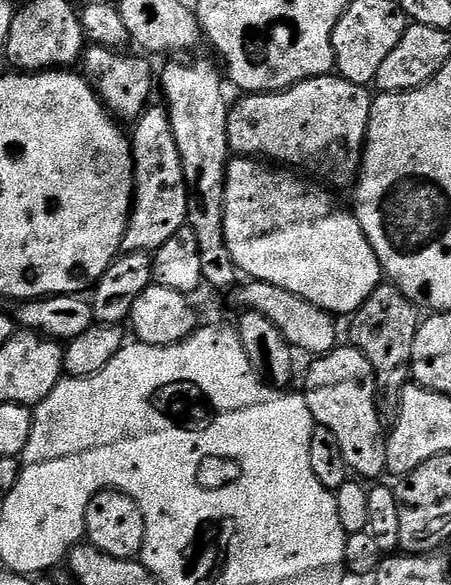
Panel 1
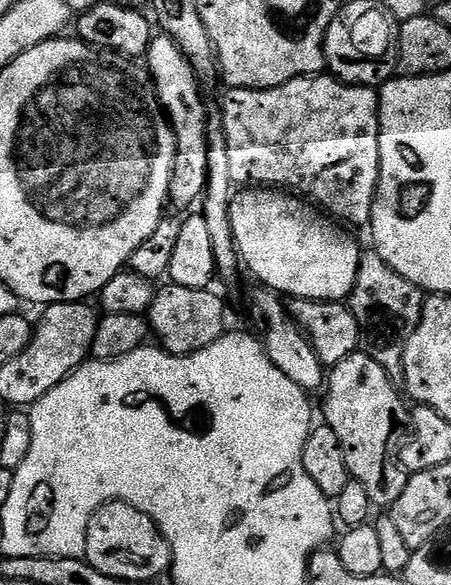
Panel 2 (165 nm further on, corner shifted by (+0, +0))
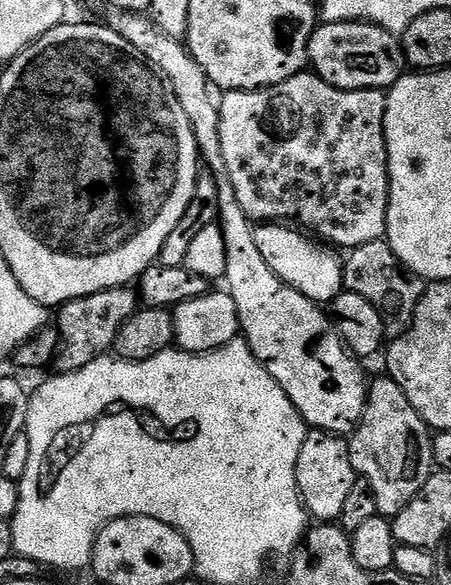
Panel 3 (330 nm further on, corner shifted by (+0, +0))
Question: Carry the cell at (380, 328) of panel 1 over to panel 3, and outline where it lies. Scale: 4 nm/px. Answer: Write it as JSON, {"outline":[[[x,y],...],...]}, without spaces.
{"outline":[[[387,239],[366,242],[362,246],[351,249],[343,257],[342,267],[344,270],[343,291],[357,292],[362,298],[366,298],[366,302],[370,302],[370,306],[374,306],[374,310],[378,310],[378,314],[384,323],[385,333],[392,334],[392,331],[394,331],[393,333],[397,331],[396,316],[401,316],[404,322],[411,321],[412,313],[416,310],[416,302],[422,295],[422,288],[421,285],[418,286],[415,284],[417,281],[405,271],[400,261],[396,259],[394,250],[388,245]]]}

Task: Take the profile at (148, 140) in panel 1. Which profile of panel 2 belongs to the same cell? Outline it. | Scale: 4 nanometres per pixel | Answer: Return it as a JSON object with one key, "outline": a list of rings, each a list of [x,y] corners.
{"outline":[[[153,35],[146,53],[146,67],[156,87],[172,133],[176,139],[176,153],[173,156],[172,181],[168,190],[171,207],[188,208],[205,195],[208,187],[208,118],[210,109],[200,97],[201,77],[196,75],[192,63],[182,54],[178,45],[166,35]]]}

